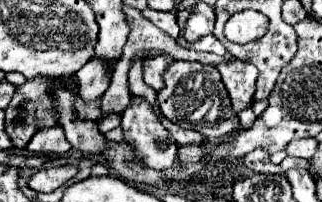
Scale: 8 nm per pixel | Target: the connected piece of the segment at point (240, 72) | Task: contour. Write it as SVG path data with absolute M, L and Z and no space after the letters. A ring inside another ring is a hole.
M230 59L230 63L222 63L216 67L222 75L222 81L228 89L228 95L232 99L232 109L240 113L242 109L252 105L252 111L260 117L268 107L268 100L257 101L252 104L254 95L254 83L258 77L258 69L252 63L240 61L240 59Z

